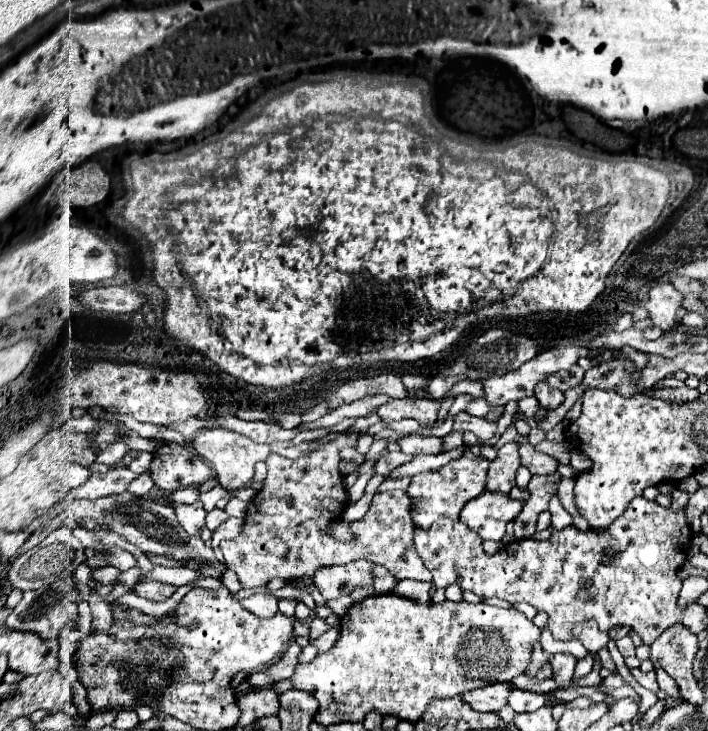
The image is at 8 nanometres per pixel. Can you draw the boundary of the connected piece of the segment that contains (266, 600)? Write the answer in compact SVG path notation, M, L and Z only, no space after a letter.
M258 592L250 598L244 598L244 600L240 600L240 604L258 618L270 618L278 612L278 598L264 594L264 592Z

